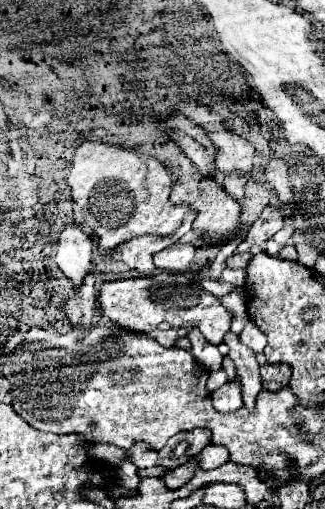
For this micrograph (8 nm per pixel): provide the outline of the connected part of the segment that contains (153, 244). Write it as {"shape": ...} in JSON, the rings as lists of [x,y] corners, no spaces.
{"shape":[[[189,210],[185,214],[185,220],[181,222],[181,228],[177,228],[177,232],[173,236],[141,236],[137,240],[127,240],[117,244],[113,250],[119,252],[119,258],[131,266],[135,270],[135,274],[153,274],[155,272],[155,264],[153,264],[153,254],[175,244],[183,234],[187,234],[193,226],[195,220],[195,210]]]}

